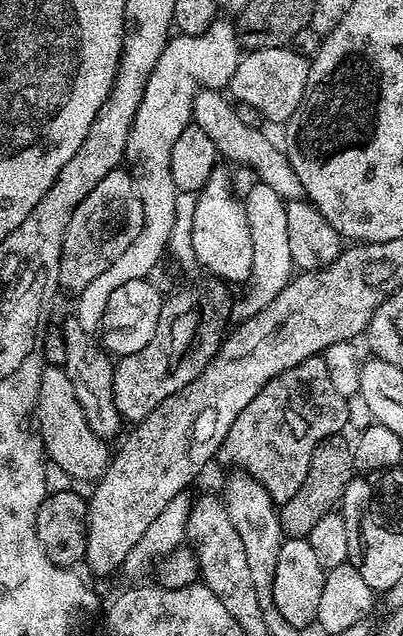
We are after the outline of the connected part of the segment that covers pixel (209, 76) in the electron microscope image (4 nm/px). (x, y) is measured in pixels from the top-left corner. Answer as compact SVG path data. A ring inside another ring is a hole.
M219 18L214 21L208 30L199 36L183 36L181 34L171 35L167 40L164 50L160 54L160 62L152 70L148 82L144 86L144 98L140 98L140 106L136 110L136 118L132 122L132 130L128 134L126 143L126 155L124 157L125 167L128 169L130 176L136 186L136 194L140 194L140 202L144 206L144 226L140 234L136 234L136 242L108 266L108 270L102 271L98 277L92 278L88 286L84 286L82 292L77 293L74 304L73 319L84 326L84 330L97 333L102 326L104 310L107 309L108 298L120 286L131 282L133 279L147 279L151 274L150 271L157 266L168 252L169 239L172 237L172 226L175 219L176 198L179 194L177 186L172 182L172 146L176 146L176 138L184 134L184 130L192 123L194 114L194 99L200 90L200 86L222 90L230 83L230 79L238 69L240 59L240 41L235 25L230 24L225 18Z

